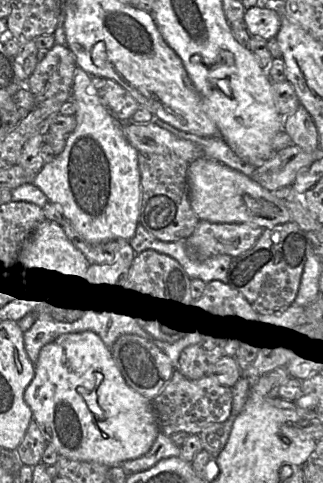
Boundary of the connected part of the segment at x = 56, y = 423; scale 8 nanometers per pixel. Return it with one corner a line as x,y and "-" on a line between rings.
92,331
63,334
41,348
37,363
35,364
34,378
24,392
24,401
31,408
33,419
37,422
48,444
53,445
60,456
71,460
97,462
110,467
121,466
125,461
134,460
146,454
160,432
157,418
152,407
152,401
128,386
110,349
104,344
102,339

